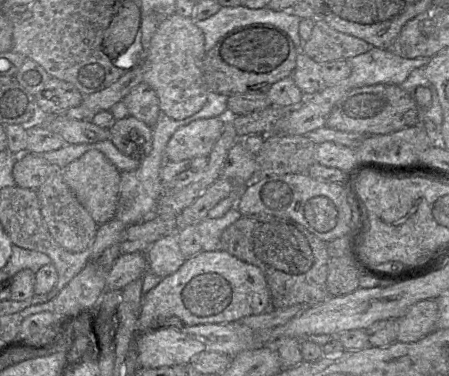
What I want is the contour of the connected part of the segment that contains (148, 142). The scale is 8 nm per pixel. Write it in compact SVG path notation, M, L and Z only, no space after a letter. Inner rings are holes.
M133 116L115 120L109 131L109 140L130 158L141 160L152 150L152 128Z

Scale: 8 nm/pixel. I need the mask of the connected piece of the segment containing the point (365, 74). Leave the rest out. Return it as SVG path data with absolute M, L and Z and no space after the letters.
M373 47L348 60L351 75L347 81L351 88L376 84L401 85L414 69L425 67L430 59L407 59L389 49Z

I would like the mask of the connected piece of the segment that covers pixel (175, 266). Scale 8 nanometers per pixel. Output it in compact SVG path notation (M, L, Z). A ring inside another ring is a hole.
M176 235L157 240L146 252L148 271L165 278L176 273L186 261Z

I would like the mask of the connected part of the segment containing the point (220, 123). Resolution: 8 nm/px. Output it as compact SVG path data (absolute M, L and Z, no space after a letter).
M227 117L201 118L179 127L166 145L166 160L179 162L196 157L208 157L226 122Z

